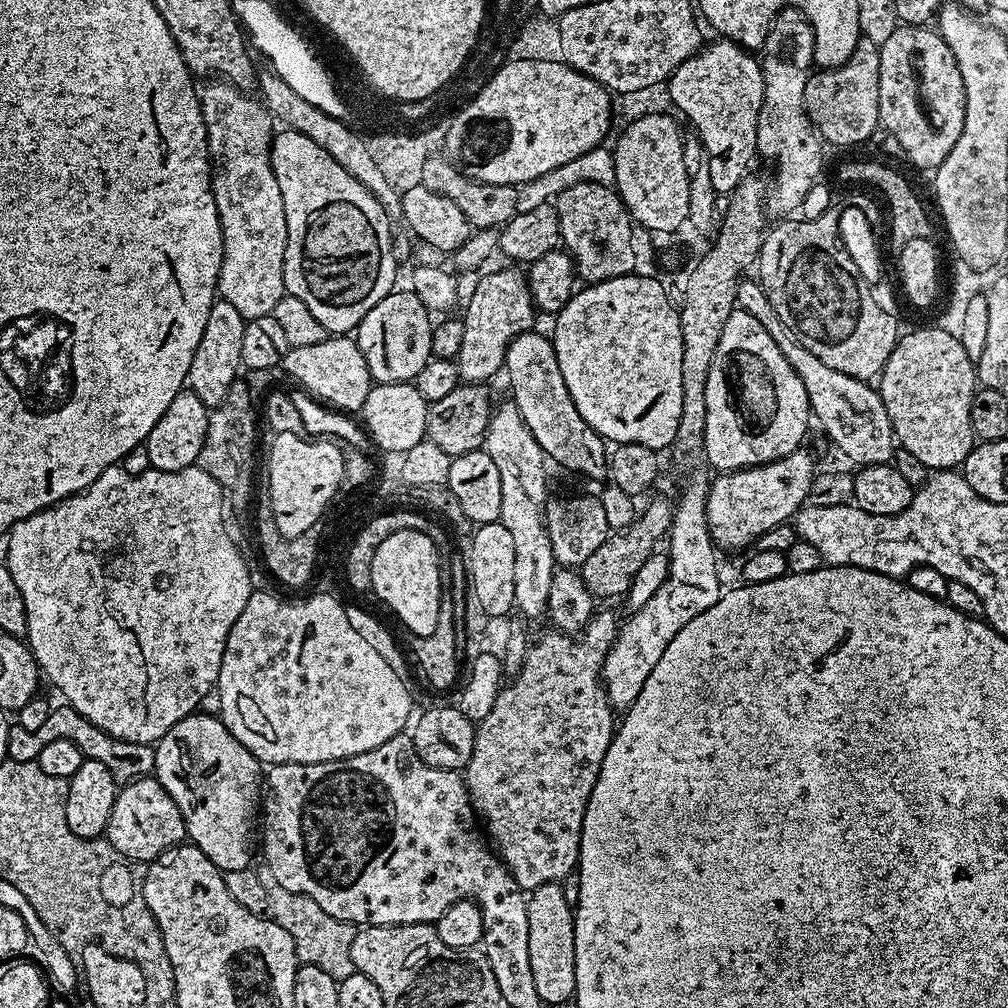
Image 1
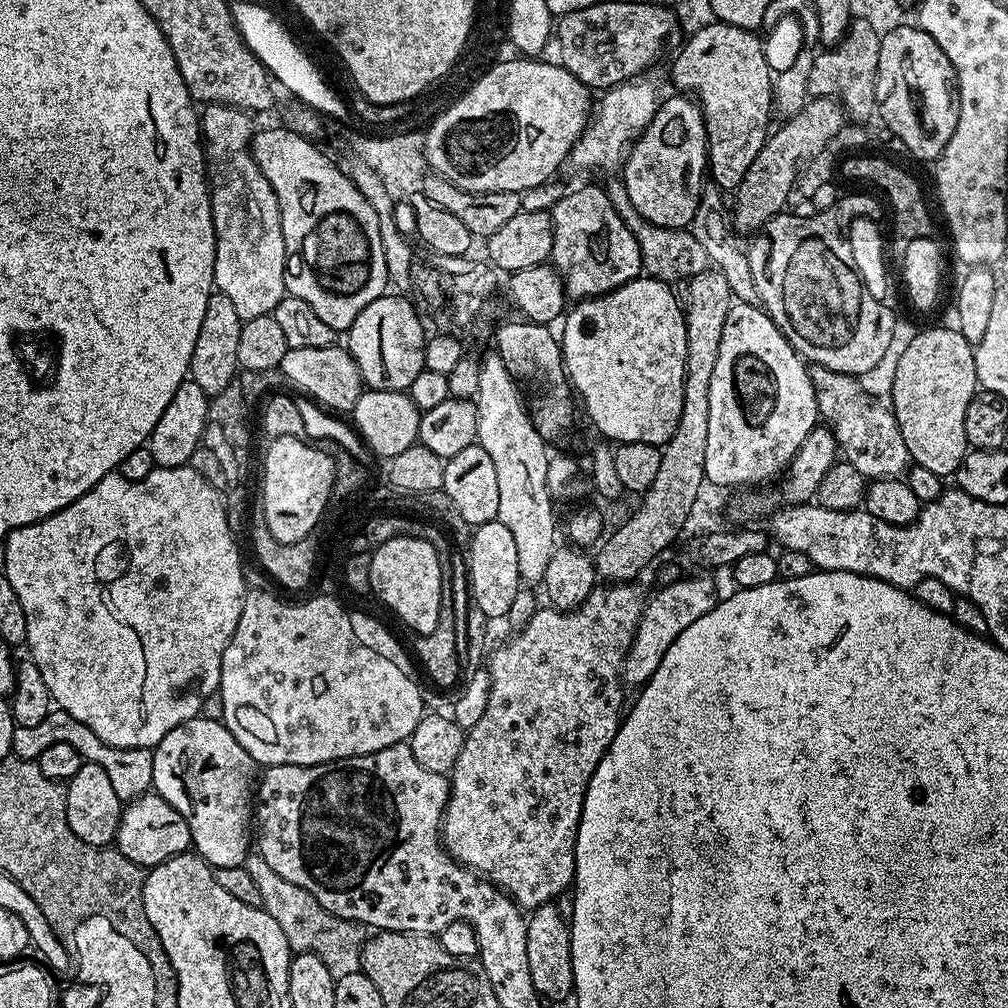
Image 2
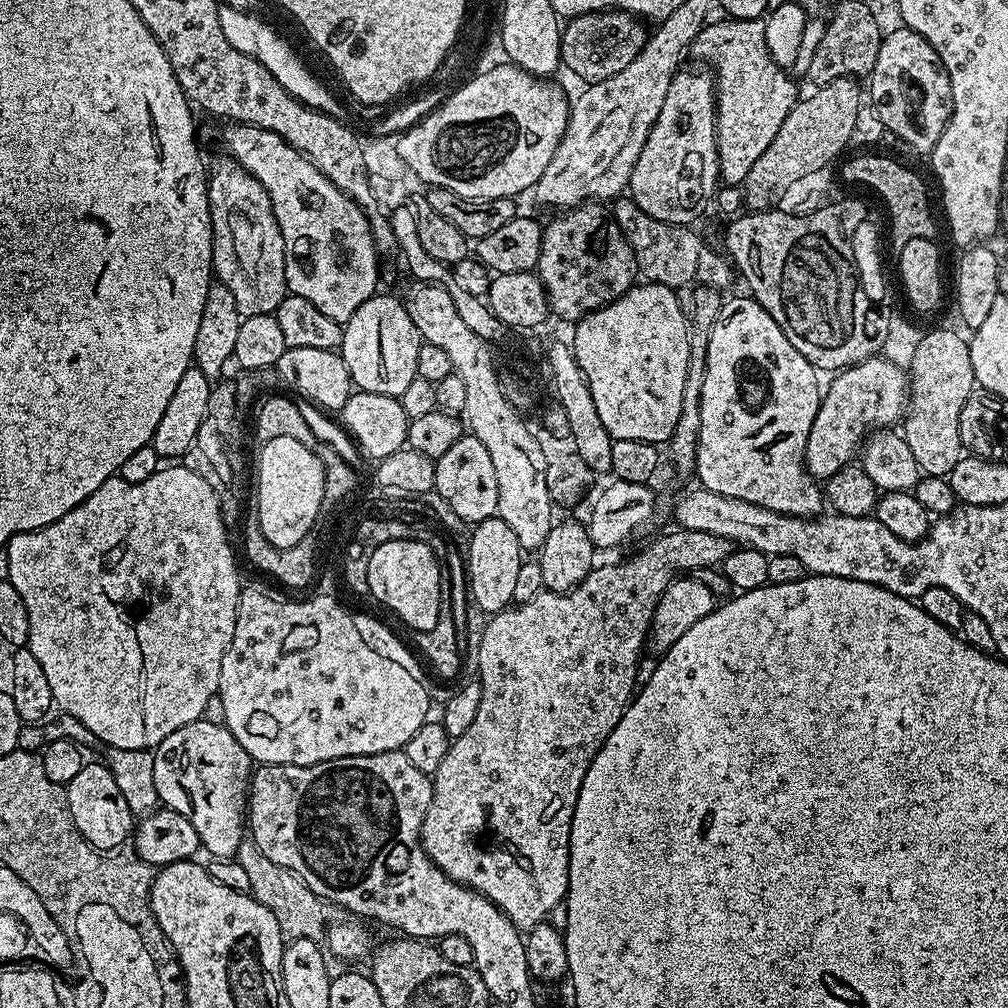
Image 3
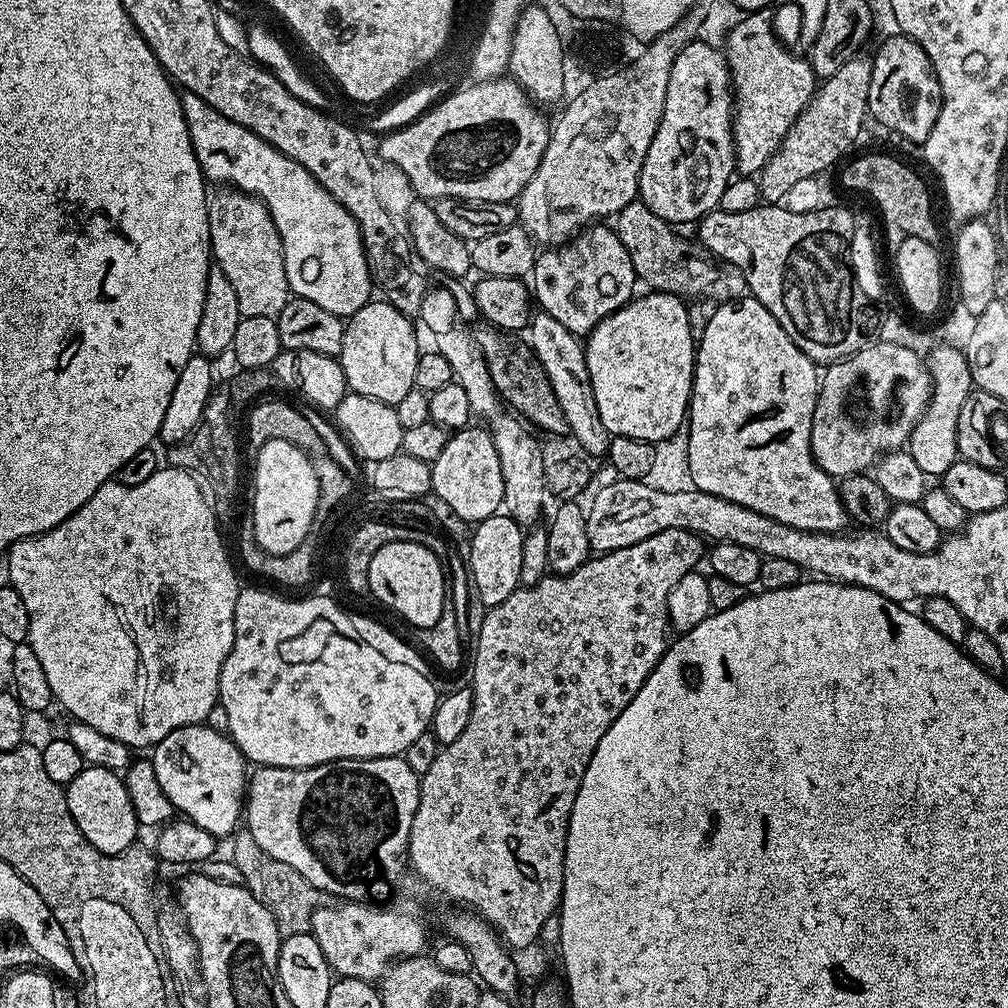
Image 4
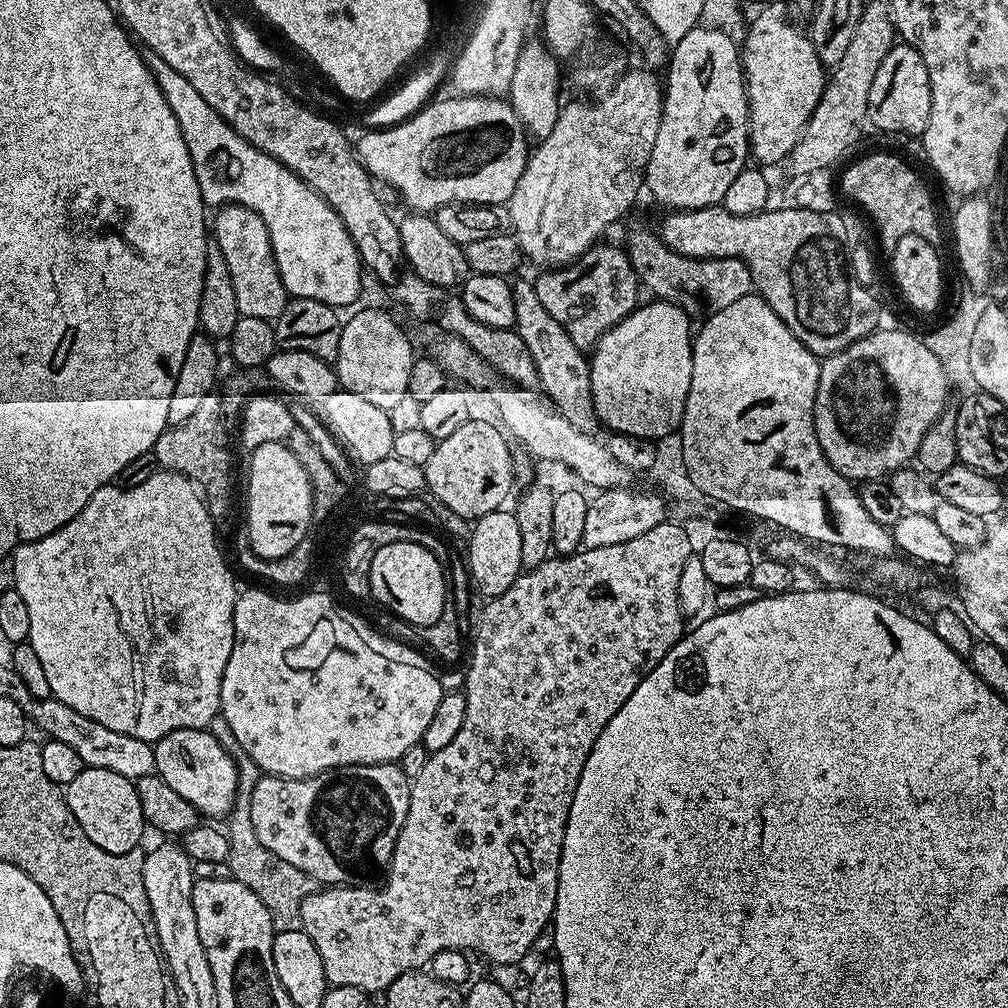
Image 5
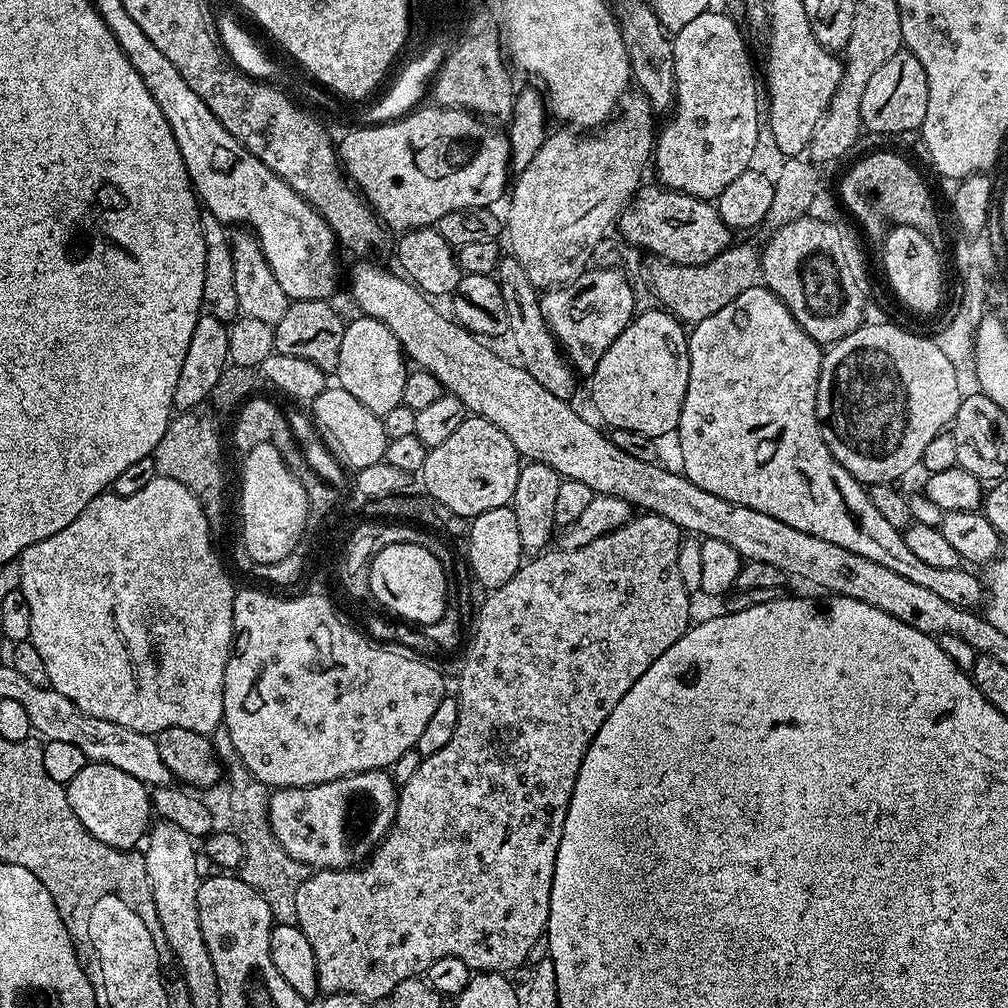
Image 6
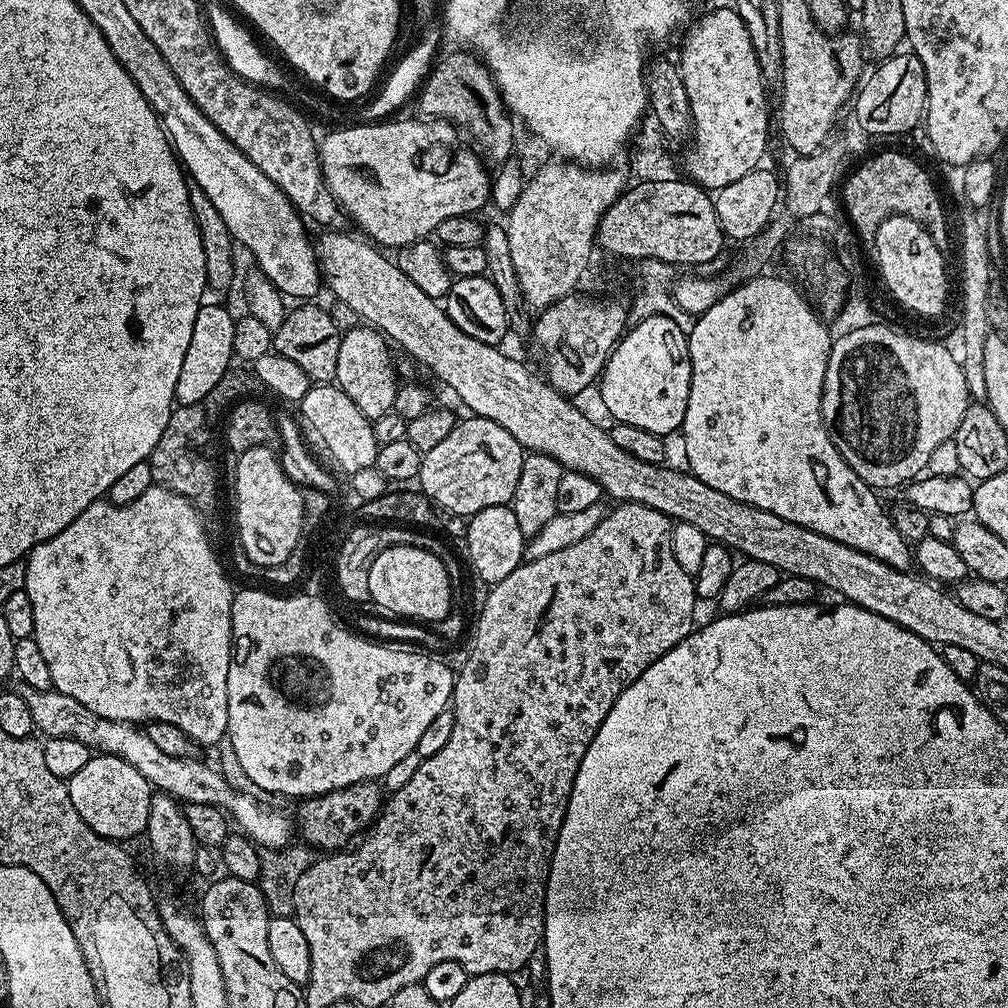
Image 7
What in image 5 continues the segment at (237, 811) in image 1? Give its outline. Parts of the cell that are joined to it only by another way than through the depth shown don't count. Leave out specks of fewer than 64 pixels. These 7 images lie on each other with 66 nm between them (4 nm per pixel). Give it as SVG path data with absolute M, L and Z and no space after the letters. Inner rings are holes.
M187 728L174 730L166 734L153 745L155 750L155 766L157 775L160 775L168 786L171 786L186 801L195 806L201 815L221 814L227 815L232 809L237 790L237 768L234 760L220 746L207 729Z

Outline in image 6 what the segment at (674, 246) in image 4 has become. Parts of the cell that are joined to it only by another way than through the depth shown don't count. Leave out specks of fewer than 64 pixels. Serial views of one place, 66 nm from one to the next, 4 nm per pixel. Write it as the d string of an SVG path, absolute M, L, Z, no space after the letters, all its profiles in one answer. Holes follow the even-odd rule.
M733 243L726 251L720 252L708 263L678 264L670 263L660 257L651 257L648 264L648 278L655 296L681 323L695 326L728 306L738 294L757 287L761 279L761 245Z

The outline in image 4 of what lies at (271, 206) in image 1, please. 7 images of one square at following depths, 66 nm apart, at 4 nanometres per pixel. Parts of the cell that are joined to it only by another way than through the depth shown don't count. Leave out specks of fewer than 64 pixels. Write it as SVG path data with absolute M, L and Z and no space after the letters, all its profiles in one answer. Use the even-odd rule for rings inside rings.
M220 190L208 202L212 260L230 278L234 294L238 294L238 310L241 316L273 318L279 316L282 306L290 298L284 251L274 218L256 196L239 190Z

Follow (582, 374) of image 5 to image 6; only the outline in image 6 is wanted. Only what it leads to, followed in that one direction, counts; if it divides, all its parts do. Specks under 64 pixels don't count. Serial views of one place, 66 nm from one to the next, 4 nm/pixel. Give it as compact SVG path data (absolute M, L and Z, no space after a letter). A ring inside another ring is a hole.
M506 254L501 257L497 264L496 277L499 282L499 289L502 290L502 298L506 301L506 314L508 322L508 336L519 354L519 363L527 370L535 381L541 383L554 394L559 400L573 399L576 390L576 380L578 381L575 369L567 361L556 337L549 327L546 326L542 316L540 294L538 289L530 282L526 275L526 270L518 262L516 256Z

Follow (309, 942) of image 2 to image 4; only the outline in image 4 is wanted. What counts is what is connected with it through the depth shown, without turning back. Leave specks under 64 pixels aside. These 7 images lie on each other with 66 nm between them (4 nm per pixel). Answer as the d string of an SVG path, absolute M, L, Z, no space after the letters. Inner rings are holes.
M246 826L234 832L231 842L230 859L242 873L243 887L252 893L262 906L266 906L266 910L270 910L281 939L311 931L312 916L316 907L323 903L324 894L316 887L310 886L302 878L302 874L291 869L286 862L278 862L277 859L266 854L258 846L258 842L255 842L254 836L250 834Z

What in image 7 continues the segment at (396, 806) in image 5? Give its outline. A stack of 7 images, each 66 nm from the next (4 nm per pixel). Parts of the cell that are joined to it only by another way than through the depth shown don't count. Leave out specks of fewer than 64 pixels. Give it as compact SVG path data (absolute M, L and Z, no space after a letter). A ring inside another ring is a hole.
M376 782L355 784L342 790L334 790L330 794L309 796L301 799L299 804L300 809L294 812L294 828L299 839L312 850L321 848L321 853L331 854L337 850L347 849L379 816L382 807L382 788Z

